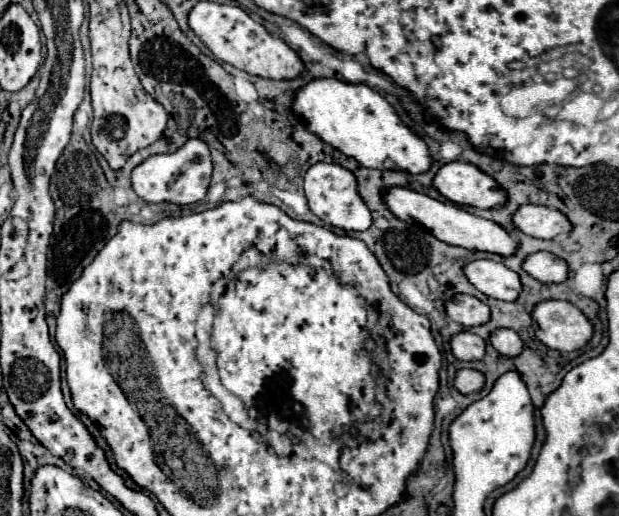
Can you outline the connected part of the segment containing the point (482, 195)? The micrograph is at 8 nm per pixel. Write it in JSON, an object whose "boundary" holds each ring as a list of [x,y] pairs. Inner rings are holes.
{"boundary":[[[465,161],[443,165],[435,175],[433,185],[457,205],[493,209],[507,203],[507,191],[491,175]]]}

